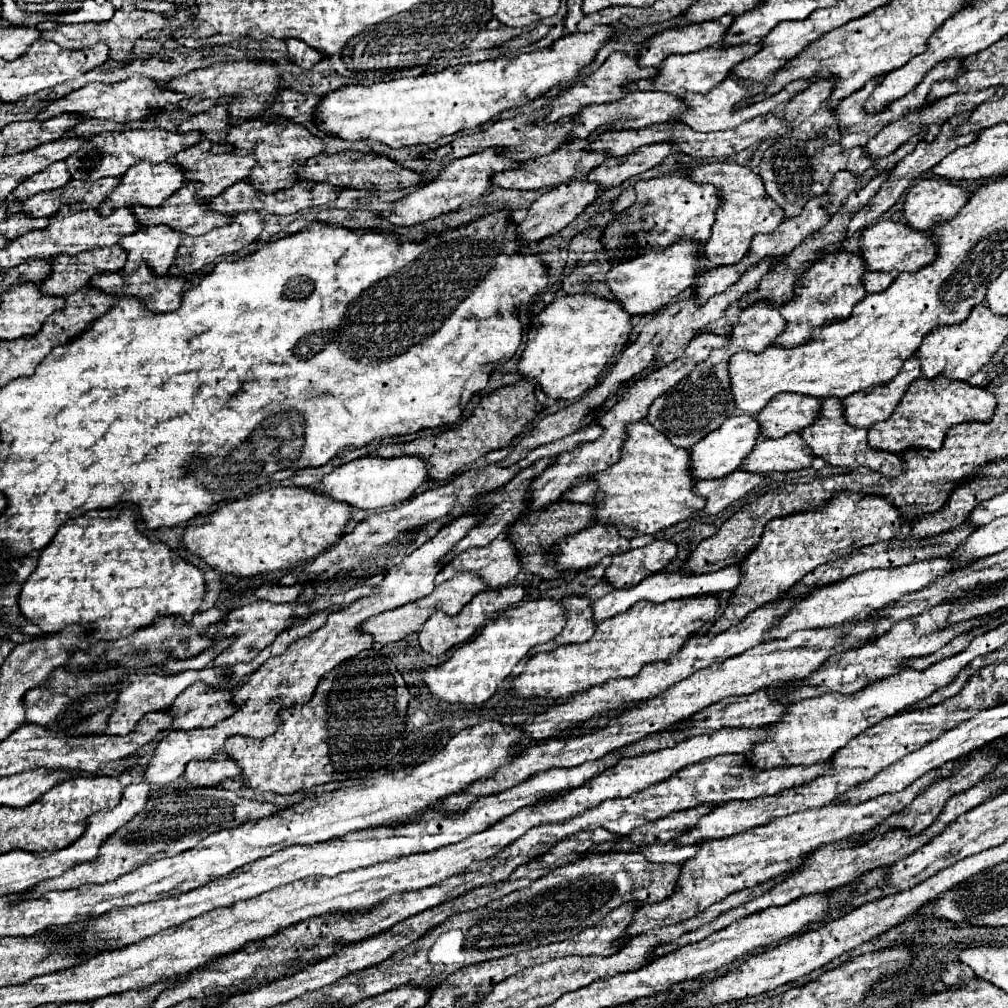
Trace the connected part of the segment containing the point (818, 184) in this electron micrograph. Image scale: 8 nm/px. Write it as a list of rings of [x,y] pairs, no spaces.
[[[780,139],[772,143],[760,161],[760,177],[764,181],[766,193],[784,209],[786,217],[796,217],[802,213],[804,205],[826,193],[828,187],[832,185],[834,175],[840,169],[848,169],[854,175],[862,175],[868,167],[874,165],[874,159],[864,153],[862,147],[856,149],[842,149],[840,143],[828,145],[826,139],[808,139],[808,141],[794,141],[794,139]]]

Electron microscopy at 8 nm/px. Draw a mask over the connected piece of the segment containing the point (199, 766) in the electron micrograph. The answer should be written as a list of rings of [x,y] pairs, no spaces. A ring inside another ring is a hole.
[[[224,753],[208,761],[190,761],[186,765],[184,777],[194,785],[194,787],[210,787],[210,785],[220,785],[224,779],[236,777],[238,765],[232,763],[232,759]]]

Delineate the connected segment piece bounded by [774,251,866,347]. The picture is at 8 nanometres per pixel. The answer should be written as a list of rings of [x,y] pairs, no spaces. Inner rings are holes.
[[[830,253],[818,259],[802,277],[800,285],[796,287],[796,297],[782,305],[782,317],[786,317],[786,333],[780,339],[774,339],[776,345],[782,347],[798,347],[812,339],[812,331],[816,327],[828,325],[830,321],[846,319],[854,305],[866,297],[866,289],[862,285],[862,275],[866,271],[866,263],[858,253]]]

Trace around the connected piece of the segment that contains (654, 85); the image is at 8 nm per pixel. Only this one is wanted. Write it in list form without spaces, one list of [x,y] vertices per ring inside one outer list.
[[[756,43],[756,45],[722,45],[722,47],[706,47],[706,49],[690,53],[690,55],[670,55],[670,59],[666,59],[660,65],[662,75],[658,75],[658,79],[650,79],[650,81],[646,79],[642,83],[634,83],[634,87],[630,87],[630,89],[632,91],[664,91],[664,93],[674,93],[678,97],[682,97],[684,93],[706,93],[706,91],[712,91],[716,85],[720,85],[740,61],[750,59],[760,49],[762,49],[760,43]]]

